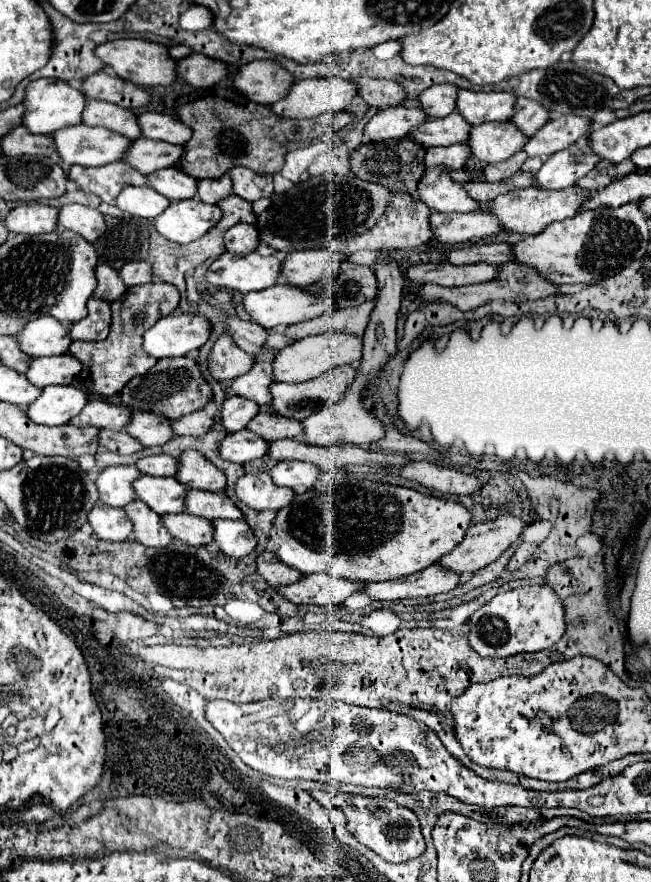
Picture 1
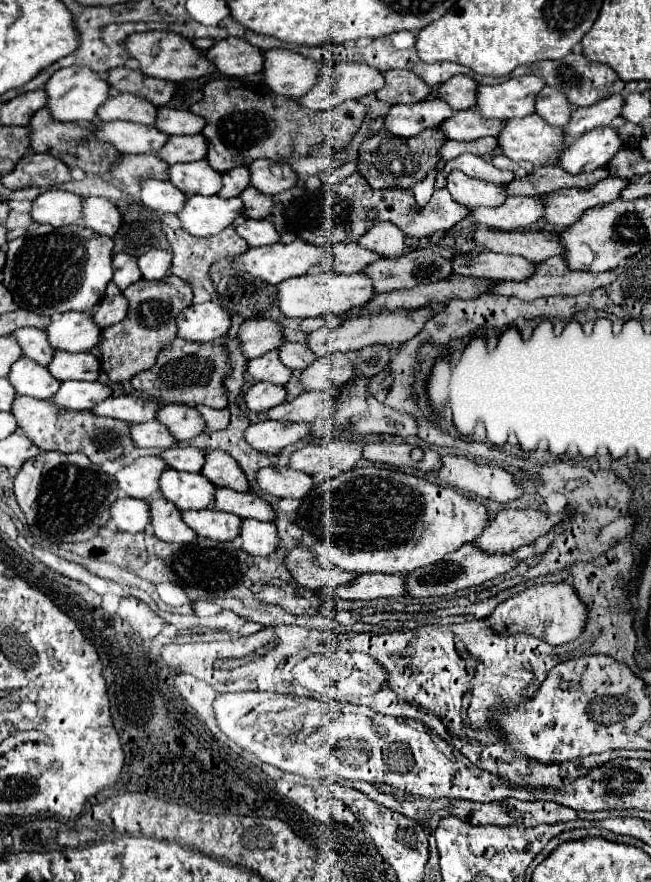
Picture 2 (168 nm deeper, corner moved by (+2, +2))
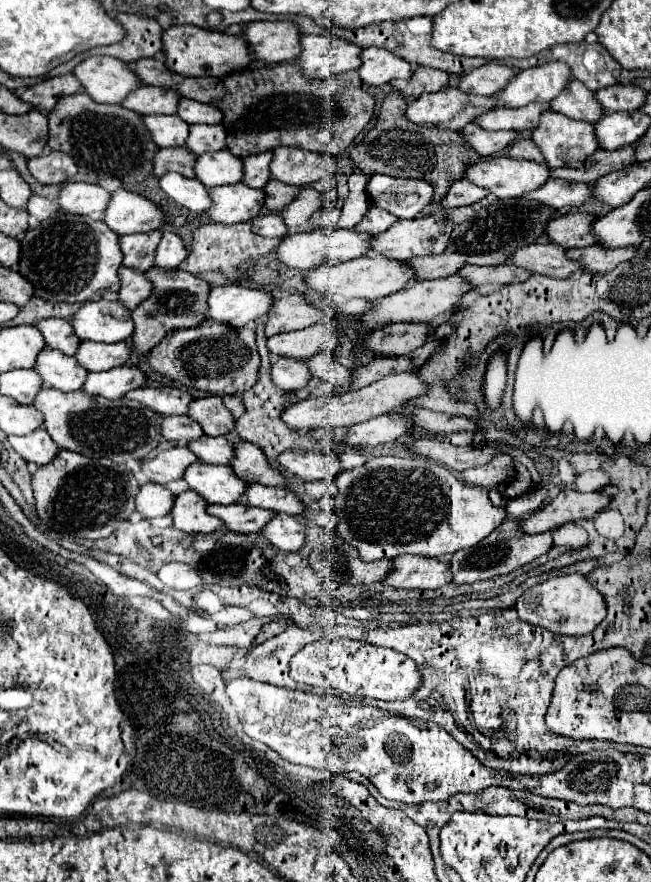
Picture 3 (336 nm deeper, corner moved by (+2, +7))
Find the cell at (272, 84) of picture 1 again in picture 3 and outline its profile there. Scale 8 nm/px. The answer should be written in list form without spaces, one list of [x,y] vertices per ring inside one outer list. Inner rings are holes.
[[[302,36],[300,46],[302,52],[296,64],[310,80],[326,80],[360,66],[358,56],[362,48],[346,40],[332,36]]]

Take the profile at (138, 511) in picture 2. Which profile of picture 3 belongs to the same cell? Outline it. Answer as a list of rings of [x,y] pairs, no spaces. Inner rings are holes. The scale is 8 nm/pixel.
[[[142,484],[136,494],[136,512],[140,512],[144,518],[154,516],[166,516],[172,508],[174,494],[158,484]]]

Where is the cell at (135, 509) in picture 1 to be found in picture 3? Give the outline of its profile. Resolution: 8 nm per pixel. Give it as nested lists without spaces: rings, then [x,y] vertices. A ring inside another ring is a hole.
[[[188,490],[174,498],[174,506],[170,510],[174,528],[182,532],[198,532],[198,534],[210,534],[222,528],[222,522],[210,514],[206,514],[206,502],[200,494]]]

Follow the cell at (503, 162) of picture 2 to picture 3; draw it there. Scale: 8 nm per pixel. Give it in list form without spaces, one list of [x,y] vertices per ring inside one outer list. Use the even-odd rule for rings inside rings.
[[[520,138],[516,142],[512,142],[508,146],[508,158],[514,160],[532,160],[532,162],[544,162],[540,150],[534,146],[534,142],[530,142],[528,138]]]

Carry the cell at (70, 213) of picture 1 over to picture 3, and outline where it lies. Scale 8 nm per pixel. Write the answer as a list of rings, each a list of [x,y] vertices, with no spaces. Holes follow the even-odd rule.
[[[116,190],[112,192],[112,198],[106,206],[104,222],[110,230],[122,236],[160,228],[164,222],[164,214],[150,200],[128,190]]]

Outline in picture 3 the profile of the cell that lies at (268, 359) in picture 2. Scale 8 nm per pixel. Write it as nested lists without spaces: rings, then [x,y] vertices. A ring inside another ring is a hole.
[[[318,322],[314,326],[308,326],[298,332],[288,334],[276,334],[268,338],[266,346],[272,356],[280,358],[294,358],[294,360],[306,360],[316,352],[332,352],[338,344],[338,336],[334,330],[334,324],[330,322]]]

